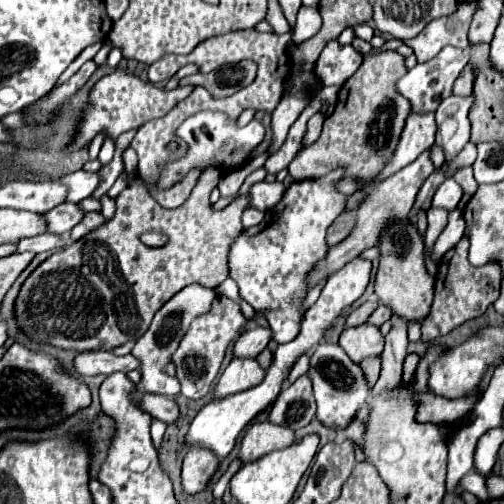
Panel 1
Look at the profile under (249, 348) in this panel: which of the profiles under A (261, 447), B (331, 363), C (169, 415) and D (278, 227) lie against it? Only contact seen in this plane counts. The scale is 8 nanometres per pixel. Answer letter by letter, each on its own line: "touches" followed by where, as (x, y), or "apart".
A: apart
B: apart
C: apart
D: touches (272, 332)

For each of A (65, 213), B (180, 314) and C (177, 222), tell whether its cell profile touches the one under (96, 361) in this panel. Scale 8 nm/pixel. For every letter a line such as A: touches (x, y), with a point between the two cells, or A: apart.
A: apart
B: touches (137, 358)
C: touches (95, 350)

